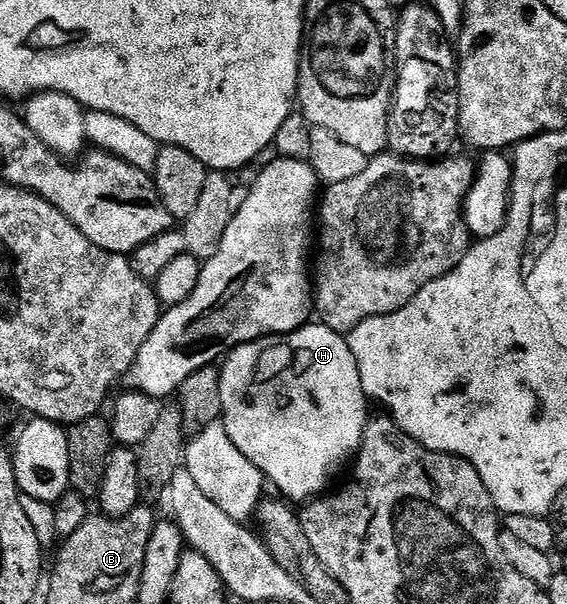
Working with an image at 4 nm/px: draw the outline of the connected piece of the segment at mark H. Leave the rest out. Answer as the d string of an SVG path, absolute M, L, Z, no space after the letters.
M305 324L289 334L273 334L267 338L259 338L257 342L247 342L234 350L229 350L219 367L219 372L222 388L222 421L230 440L234 440L234 448L238 448L238 452L242 452L242 456L246 456L250 464L257 466L264 473L265 479L271 485L273 482L285 494L281 494L285 499L304 504L311 499L321 497L333 485L332 477L344 465L347 467L353 461L354 455L360 449L364 431L370 422L370 417L368 418L370 402L364 396L362 376L358 376L358 364L354 360L354 352L350 352L347 337L319 324Z

